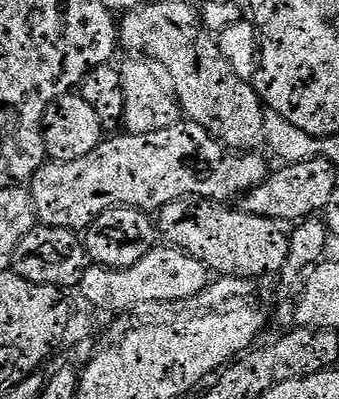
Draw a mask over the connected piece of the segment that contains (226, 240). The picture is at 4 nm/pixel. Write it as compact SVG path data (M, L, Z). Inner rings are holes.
M184 197L175 203L167 203L159 210L159 233L174 249L182 249L187 255L199 259L214 274L222 277L258 279L264 273L280 274L289 254L289 233L278 222L247 213L232 204L214 201L207 197Z

